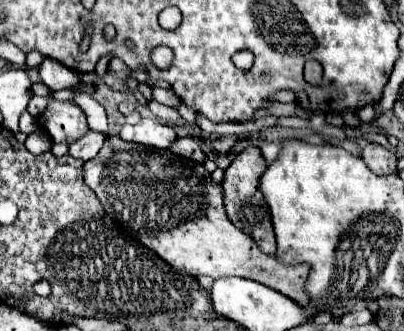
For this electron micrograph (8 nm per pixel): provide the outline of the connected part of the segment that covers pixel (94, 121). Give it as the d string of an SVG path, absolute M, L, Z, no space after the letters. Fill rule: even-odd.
M76 92L74 102L78 102L78 106L84 108L86 116L88 116L88 126L90 126L90 130L104 132L106 136L110 134L108 122L106 122L106 112L104 112L104 108L102 108L94 98L90 98L90 96L84 94L84 92Z

